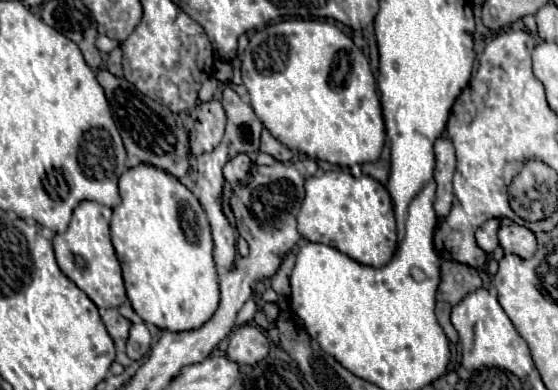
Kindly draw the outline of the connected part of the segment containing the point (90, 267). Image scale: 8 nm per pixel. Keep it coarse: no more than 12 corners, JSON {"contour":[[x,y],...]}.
{"contour":[[85,200],[53,236],[59,268],[97,304],[127,300],[112,209]]}

